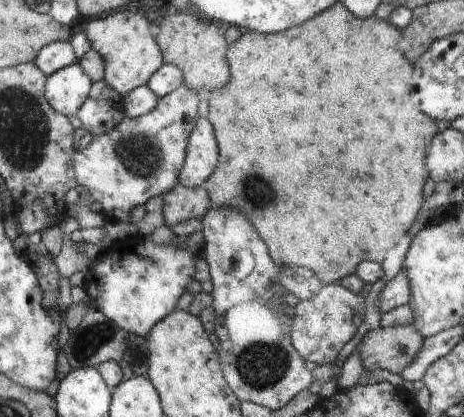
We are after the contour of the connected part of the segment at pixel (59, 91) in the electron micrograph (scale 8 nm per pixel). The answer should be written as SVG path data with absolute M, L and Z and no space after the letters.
M80 62L59 70L49 77L46 94L50 104L63 115L76 116L88 98L92 81Z

